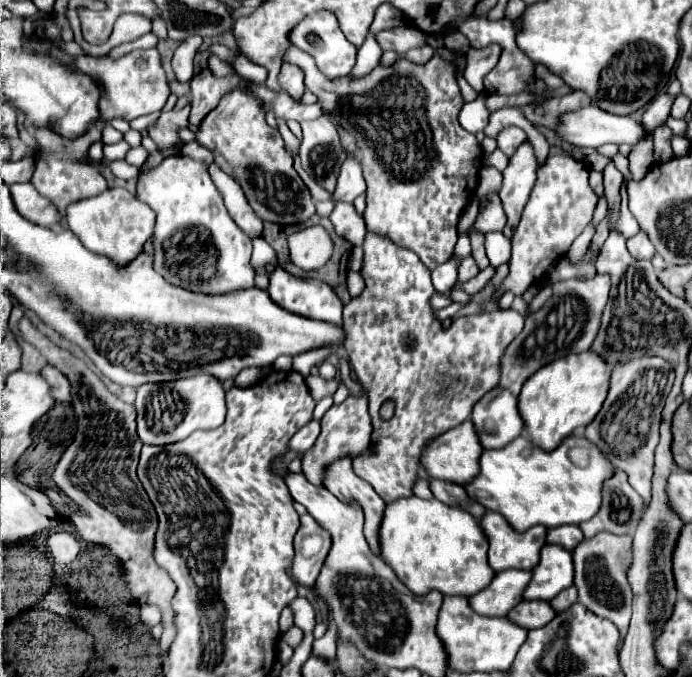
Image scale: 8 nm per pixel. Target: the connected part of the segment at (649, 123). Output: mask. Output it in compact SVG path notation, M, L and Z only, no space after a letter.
M661 93L661 95L657 95L657 97L651 101L649 109L645 111L645 115L643 115L643 119L641 119L643 125L647 127L647 131L655 131L659 125L665 123L665 119L667 119L669 113L671 113L673 101L675 101L675 97L669 95L669 93Z

